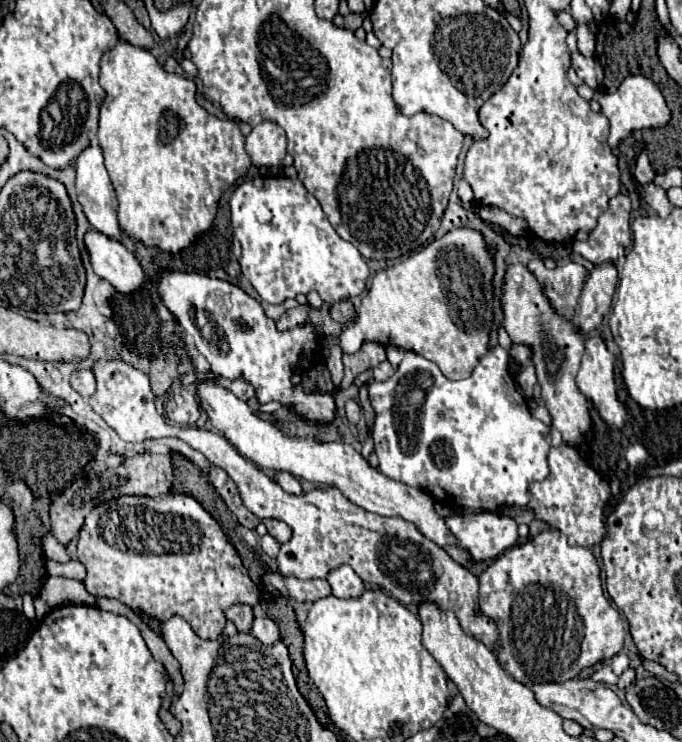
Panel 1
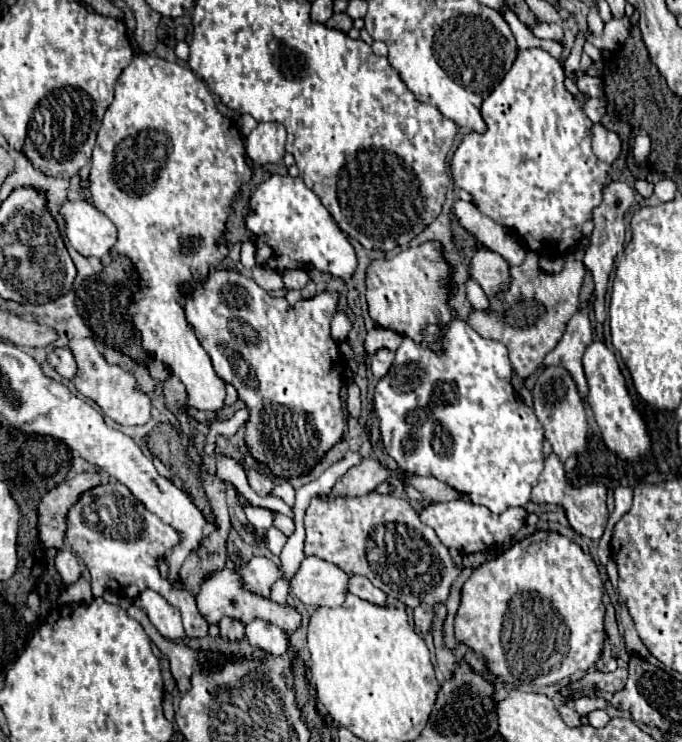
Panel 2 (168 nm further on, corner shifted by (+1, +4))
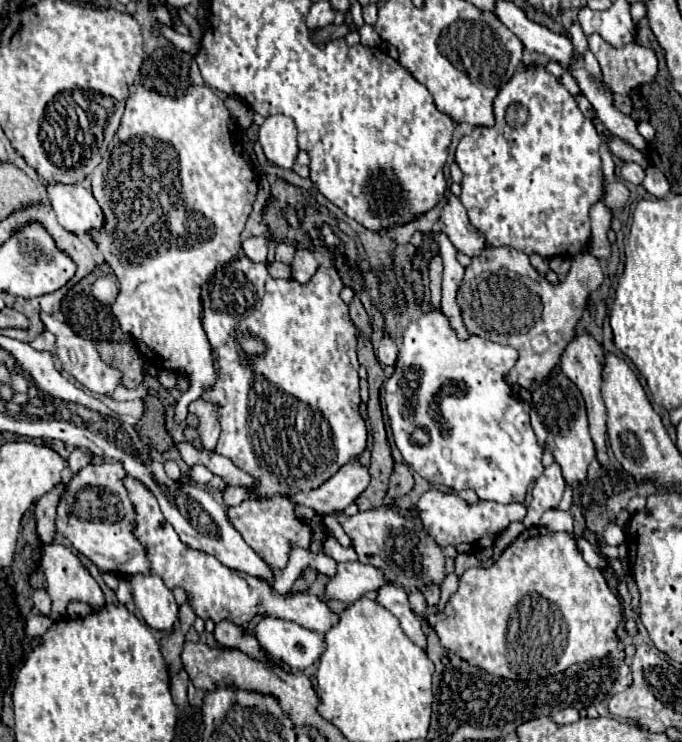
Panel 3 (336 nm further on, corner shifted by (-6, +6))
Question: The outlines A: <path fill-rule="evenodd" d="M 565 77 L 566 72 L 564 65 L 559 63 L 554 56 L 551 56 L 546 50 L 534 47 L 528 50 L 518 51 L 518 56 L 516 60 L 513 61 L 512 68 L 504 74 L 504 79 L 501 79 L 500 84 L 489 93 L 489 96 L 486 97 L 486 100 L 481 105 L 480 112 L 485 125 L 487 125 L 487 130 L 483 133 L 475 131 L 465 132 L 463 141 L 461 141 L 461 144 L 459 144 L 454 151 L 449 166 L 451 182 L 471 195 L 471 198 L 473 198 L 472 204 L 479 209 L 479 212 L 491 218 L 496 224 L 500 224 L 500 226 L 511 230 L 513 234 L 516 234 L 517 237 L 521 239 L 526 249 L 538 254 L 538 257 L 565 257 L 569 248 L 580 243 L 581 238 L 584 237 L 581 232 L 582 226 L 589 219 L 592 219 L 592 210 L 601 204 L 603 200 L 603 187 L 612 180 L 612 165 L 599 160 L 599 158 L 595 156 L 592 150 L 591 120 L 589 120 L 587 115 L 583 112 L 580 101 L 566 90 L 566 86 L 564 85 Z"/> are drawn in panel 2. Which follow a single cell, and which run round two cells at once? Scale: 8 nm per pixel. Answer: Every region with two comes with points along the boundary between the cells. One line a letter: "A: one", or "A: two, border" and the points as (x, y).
A: one

